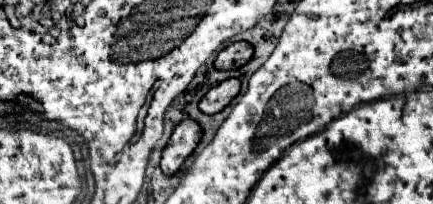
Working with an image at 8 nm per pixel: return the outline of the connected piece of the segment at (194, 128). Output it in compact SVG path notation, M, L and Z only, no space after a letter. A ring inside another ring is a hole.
M188 118L188 120L180 122L174 128L174 132L162 152L162 164L160 164L162 172L174 174L184 164L184 160L194 152L200 138L202 138L202 128L196 120Z

